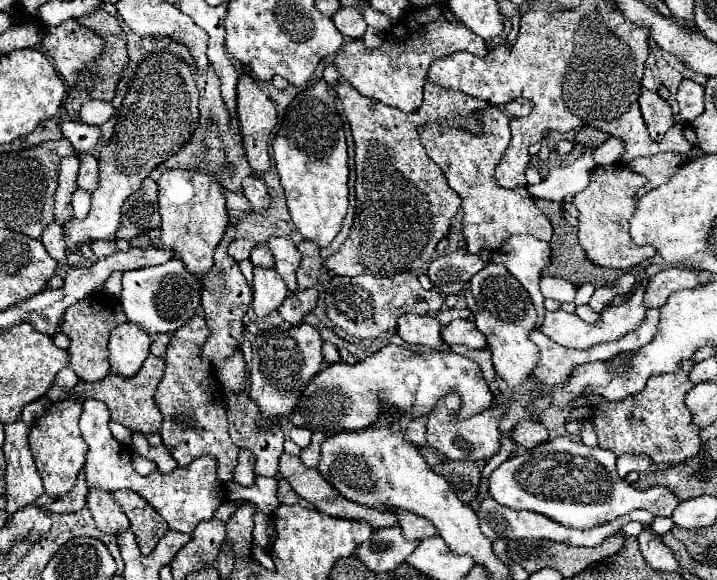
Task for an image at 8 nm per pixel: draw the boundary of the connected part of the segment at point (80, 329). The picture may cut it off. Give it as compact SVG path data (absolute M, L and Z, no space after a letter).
M93 293L87 299L83 299L77 305L71 305L65 309L63 315L63 327L61 331L71 339L69 355L71 355L71 369L77 373L81 381L101 381L109 373L109 351L107 351L107 339L109 331L121 323L127 321L125 311L119 303L119 299L107 295L107 293Z

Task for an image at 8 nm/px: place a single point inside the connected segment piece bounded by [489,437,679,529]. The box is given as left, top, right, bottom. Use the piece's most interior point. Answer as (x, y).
(578, 486)

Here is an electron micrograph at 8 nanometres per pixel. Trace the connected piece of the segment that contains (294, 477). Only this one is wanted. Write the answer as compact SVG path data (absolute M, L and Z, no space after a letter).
M281 453L281 457L279 457L279 475L283 477L283 479L287 479L289 481L289 485L293 487L293 491L299 495L299 497L303 497L305 501L309 501L309 503L313 503L315 505L315 509L317 511L321 511L321 513L325 513L325 515L331 515L331 517L345 517L345 519L355 519L355 521L359 521L359 519L365 519L367 523L371 523L371 527L373 529L381 529L381 527L393 527L393 525L399 525L399 519L397 519L397 515L393 513L393 511L381 511L381 509L373 509L373 507L365 507L365 505L355 505L353 501L349 501L349 499L343 499L323 477L321 477L321 473L317 471L317 469L309 469L309 467L305 467L303 463L301 463L301 459L299 457L293 457L293 455L289 455L289 453Z

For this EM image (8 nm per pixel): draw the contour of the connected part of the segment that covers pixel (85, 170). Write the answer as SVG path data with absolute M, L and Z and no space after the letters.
M81 153L79 155L81 167L79 167L79 175L77 175L77 185L89 193L93 193L97 189L97 159L91 153Z

